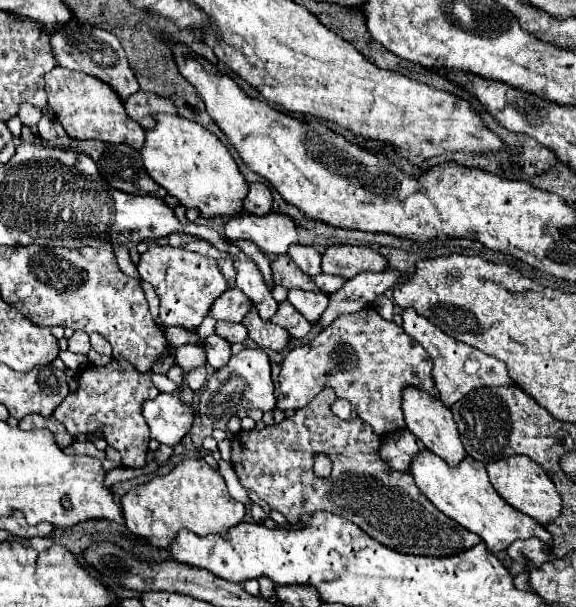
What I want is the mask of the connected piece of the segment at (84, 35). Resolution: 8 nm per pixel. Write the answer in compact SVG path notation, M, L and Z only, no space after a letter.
M74 20L74 22L68 22L62 28L56 28L54 32L50 32L50 44L52 44L54 58L60 66L64 66L68 70L80 70L84 74L90 74L90 76L106 82L108 86L112 86L116 90L116 94L120 96L122 102L140 90L136 76L132 74L132 70L128 66L124 48L120 46L120 42L114 34Z

